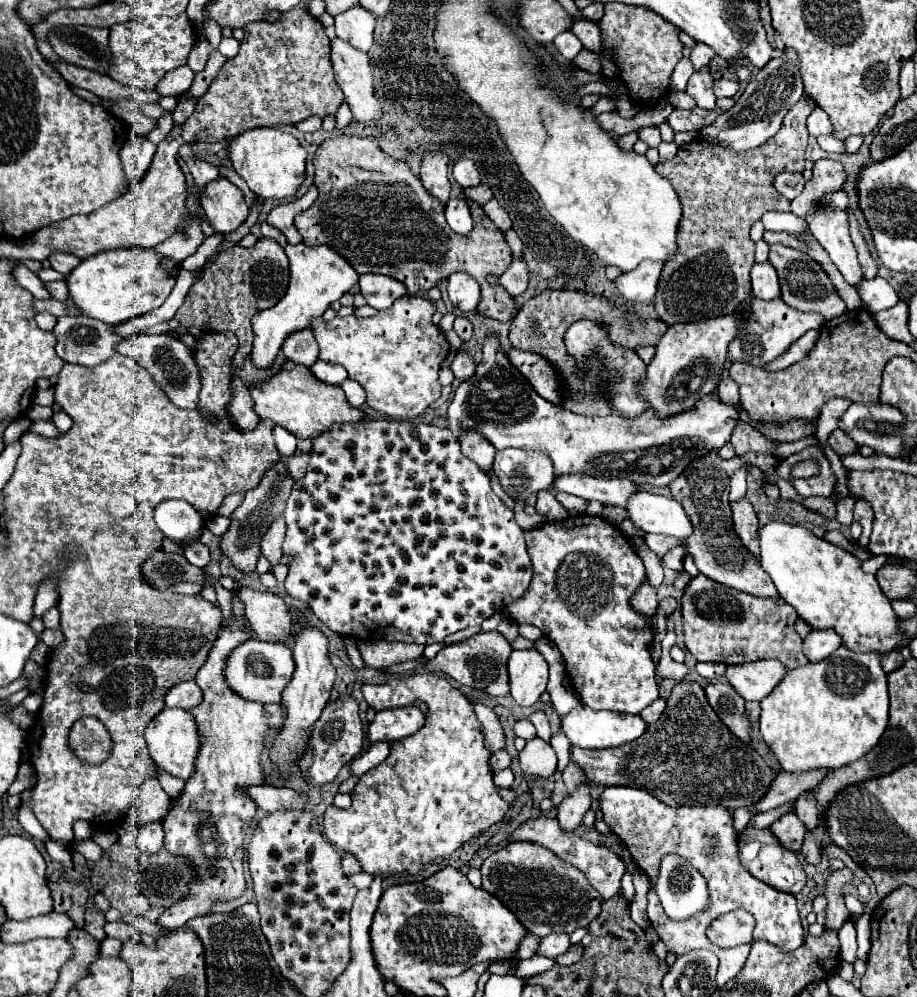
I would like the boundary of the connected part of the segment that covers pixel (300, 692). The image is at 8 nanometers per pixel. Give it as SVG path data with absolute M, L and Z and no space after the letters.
M305 626L293 642L293 658L295 658L295 674L283 692L283 706L287 708L287 720L273 740L271 760L279 764L281 772L287 772L289 762L297 762L299 750L307 744L311 728L319 718L319 712L329 702L329 692L335 684L335 666L329 656L329 640L317 626Z

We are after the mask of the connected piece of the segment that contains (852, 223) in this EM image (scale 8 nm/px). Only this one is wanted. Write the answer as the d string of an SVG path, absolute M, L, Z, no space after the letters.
M845 208L845 212L847 212L847 216L849 216L849 234L851 234L851 240L853 240L853 244L855 244L859 264L861 264L861 268L863 268L863 278L871 280L871 278L877 276L877 270L879 270L879 268L877 268L877 262L875 262L875 258L873 258L871 252L869 252L869 246L867 246L863 234L861 234L861 228L859 228L859 224L857 224L855 214L853 214L849 208Z

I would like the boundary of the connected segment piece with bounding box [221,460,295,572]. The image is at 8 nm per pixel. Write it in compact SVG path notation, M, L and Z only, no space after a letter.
M279 460L279 464L267 468L267 474L261 476L259 484L245 494L245 500L231 516L229 530L221 536L221 552L231 558L231 562L241 568L243 572L253 572L259 556L259 542L261 536L267 532L267 528L283 516L283 508L287 502L287 496L291 494L291 484L295 484L293 476L287 476L287 462Z

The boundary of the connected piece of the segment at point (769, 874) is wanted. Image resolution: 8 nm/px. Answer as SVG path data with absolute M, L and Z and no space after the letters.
M745 828L739 834L739 860L747 868L747 872L751 872L751 876L773 886L775 890L781 890L787 894L799 894L805 886L805 870L797 858L797 854L783 848L781 842L771 834L769 828L765 828L765 830Z

